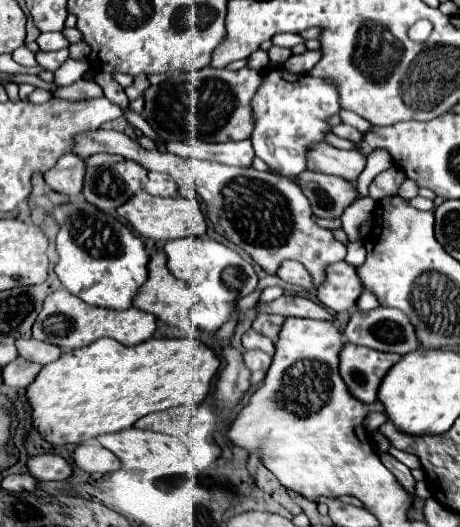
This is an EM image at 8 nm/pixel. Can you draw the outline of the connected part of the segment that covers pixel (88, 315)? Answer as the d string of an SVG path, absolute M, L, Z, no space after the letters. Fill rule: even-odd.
M59 289L45 299L43 309L33 323L33 339L57 345L63 351L85 347L101 337L111 337L111 339L131 347L131 345L147 341L153 335L153 331L157 327L155 321L157 321L155 317L151 317L149 313L143 313L135 307L127 309L127 311L111 311L111 309L103 309L103 307L93 307L93 305L83 303L79 297L71 295L69 291Z

